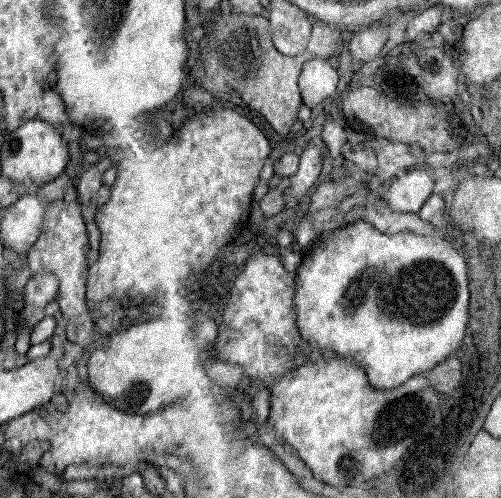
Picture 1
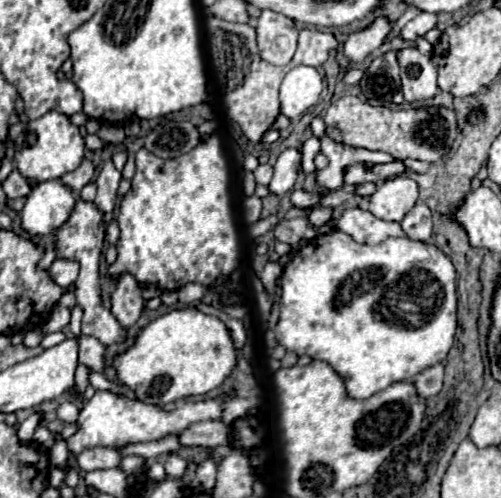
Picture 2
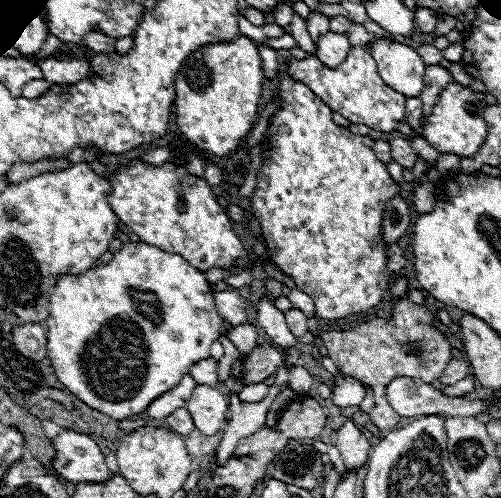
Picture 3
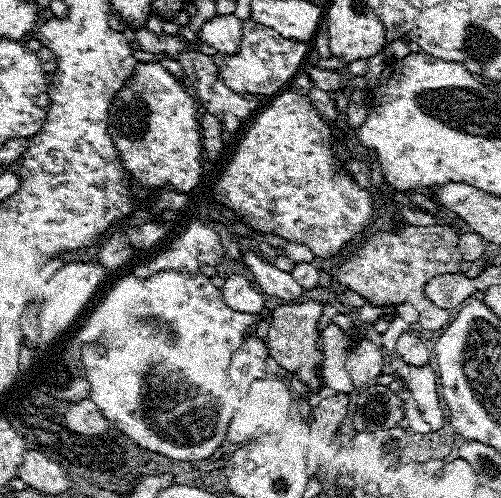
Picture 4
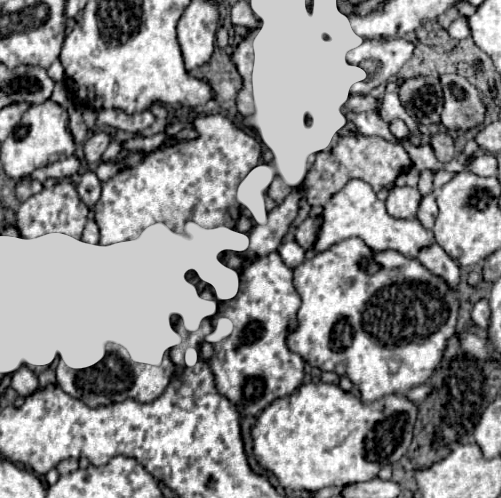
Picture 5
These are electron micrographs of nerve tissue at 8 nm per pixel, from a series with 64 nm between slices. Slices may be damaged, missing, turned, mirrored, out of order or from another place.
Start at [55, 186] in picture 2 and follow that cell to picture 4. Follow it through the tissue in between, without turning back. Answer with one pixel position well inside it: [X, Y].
[301, 20]

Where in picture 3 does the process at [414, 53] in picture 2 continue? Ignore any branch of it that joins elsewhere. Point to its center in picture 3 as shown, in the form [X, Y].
[277, 497]

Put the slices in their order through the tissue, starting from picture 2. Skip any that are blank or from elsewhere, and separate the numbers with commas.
2, 1, 3, 4, 5

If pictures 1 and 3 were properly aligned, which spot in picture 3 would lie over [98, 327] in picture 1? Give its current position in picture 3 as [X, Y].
[274, 81]

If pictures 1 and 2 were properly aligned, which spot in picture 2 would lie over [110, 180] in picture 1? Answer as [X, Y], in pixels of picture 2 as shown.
[128, 171]

